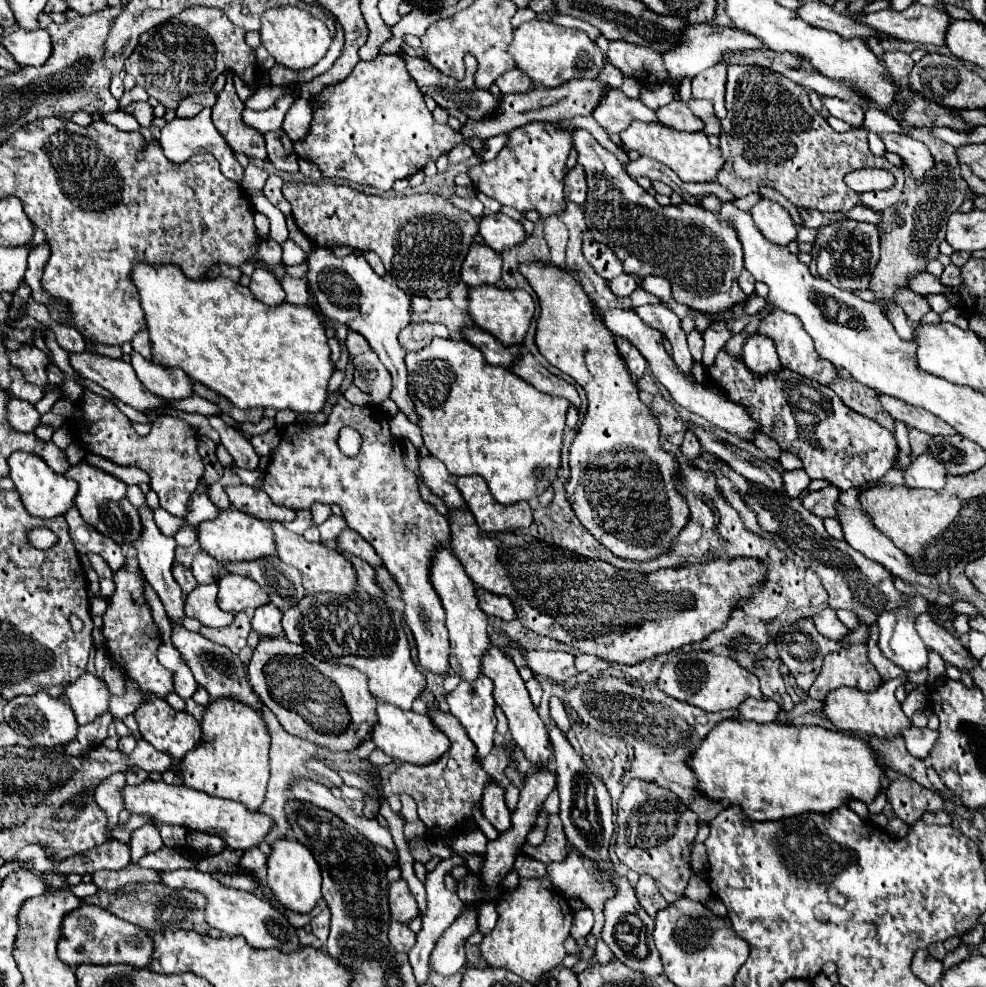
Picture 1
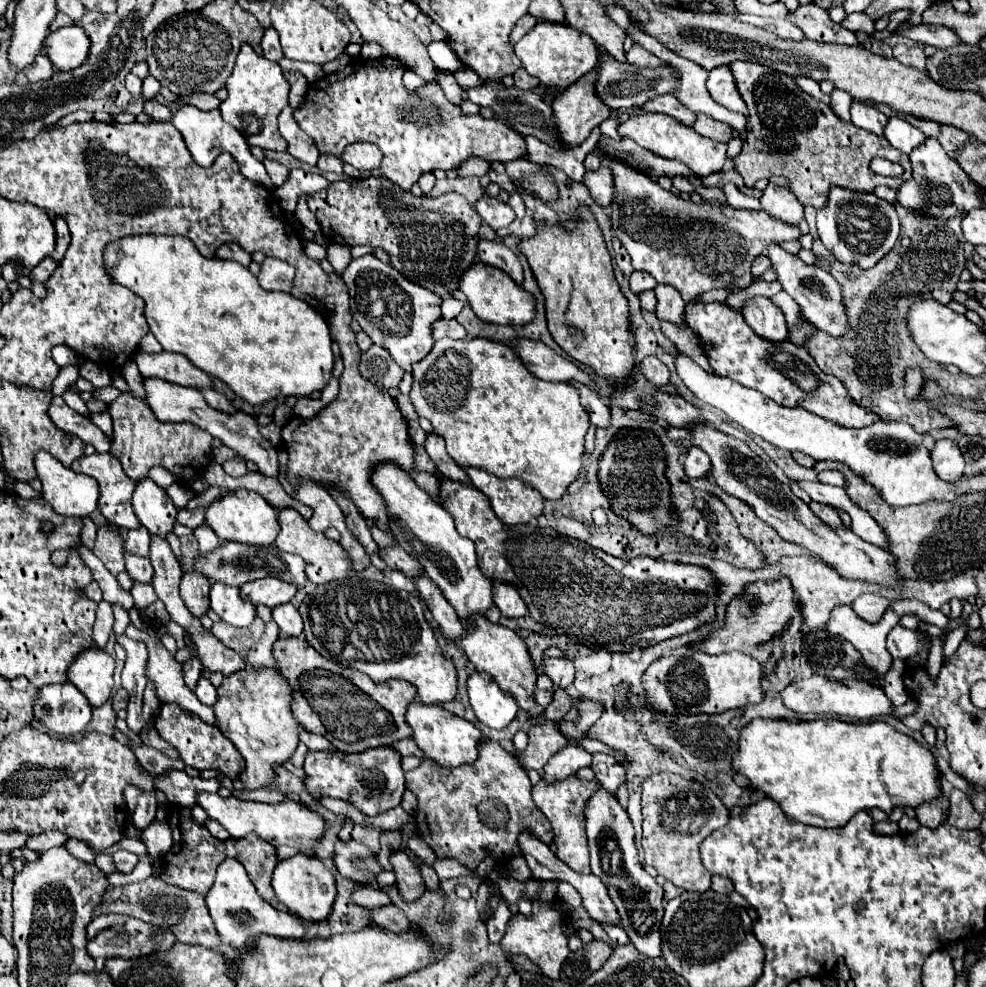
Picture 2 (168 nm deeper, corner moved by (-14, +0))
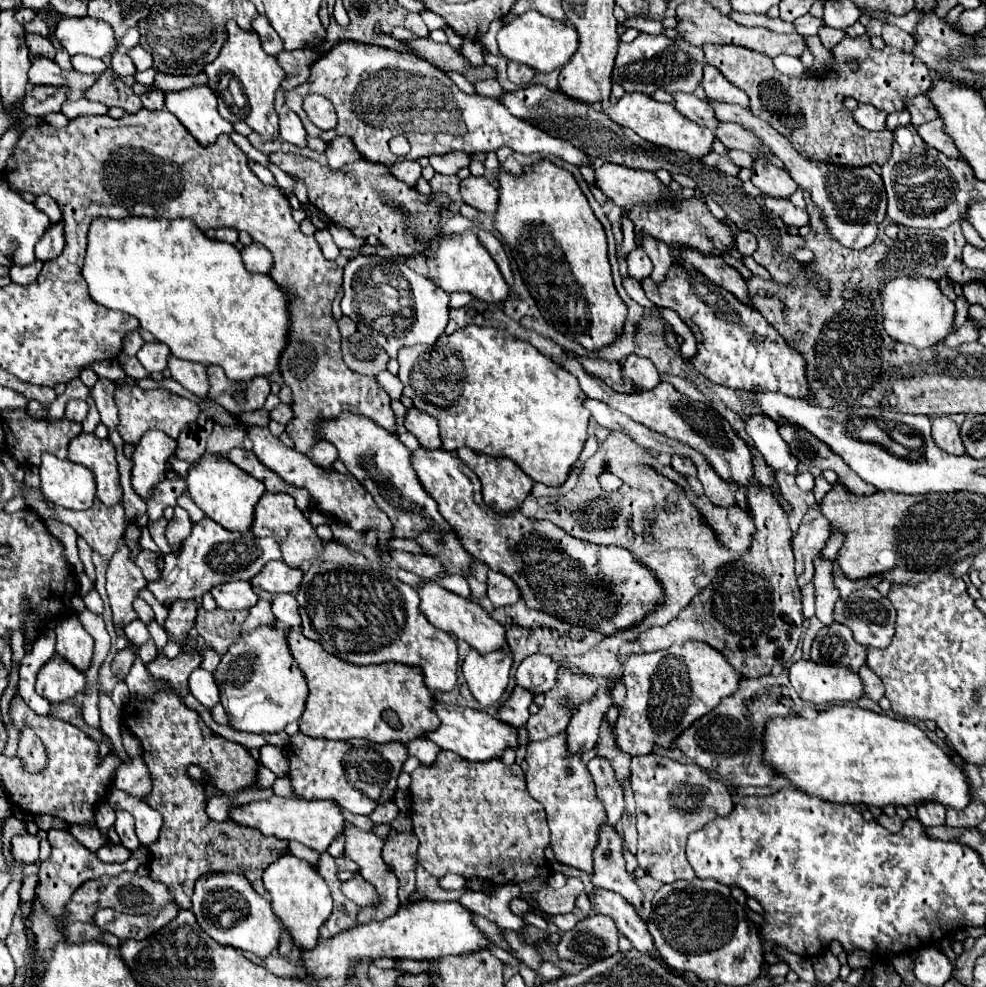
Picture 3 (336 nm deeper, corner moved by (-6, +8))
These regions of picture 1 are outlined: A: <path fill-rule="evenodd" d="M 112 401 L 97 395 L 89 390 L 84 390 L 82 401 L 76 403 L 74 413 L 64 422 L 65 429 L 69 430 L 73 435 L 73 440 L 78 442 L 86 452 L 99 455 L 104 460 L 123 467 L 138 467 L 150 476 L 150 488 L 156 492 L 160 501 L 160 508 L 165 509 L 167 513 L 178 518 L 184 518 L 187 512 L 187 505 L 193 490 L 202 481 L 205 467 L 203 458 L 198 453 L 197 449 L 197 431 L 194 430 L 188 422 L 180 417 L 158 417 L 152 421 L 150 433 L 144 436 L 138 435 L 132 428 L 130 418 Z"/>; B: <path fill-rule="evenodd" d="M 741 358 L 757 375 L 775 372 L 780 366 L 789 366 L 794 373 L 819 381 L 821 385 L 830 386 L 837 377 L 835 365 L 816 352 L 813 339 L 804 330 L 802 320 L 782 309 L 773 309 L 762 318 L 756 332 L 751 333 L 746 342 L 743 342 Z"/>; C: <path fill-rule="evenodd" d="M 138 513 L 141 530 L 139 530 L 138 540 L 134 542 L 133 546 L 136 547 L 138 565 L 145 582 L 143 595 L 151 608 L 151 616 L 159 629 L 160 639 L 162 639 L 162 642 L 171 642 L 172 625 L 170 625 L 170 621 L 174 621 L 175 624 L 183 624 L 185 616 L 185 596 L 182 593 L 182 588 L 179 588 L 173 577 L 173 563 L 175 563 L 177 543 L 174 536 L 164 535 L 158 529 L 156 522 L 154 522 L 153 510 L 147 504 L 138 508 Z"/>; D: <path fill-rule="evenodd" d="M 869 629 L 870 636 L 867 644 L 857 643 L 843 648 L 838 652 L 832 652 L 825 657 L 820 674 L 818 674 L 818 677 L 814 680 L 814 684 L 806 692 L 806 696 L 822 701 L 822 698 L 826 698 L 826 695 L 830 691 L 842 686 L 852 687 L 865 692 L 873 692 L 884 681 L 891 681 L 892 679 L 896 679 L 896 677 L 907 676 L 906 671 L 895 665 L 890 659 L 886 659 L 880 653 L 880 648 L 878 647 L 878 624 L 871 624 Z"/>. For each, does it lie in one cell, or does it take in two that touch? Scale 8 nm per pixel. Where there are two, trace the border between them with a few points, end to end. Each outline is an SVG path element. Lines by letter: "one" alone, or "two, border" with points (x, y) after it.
A: one
B: two, border (756, 331), (765, 334), (773, 343), (781, 365)
C: two, border (143, 578), (157, 594), (170, 620)
D: two, border (867, 644), (867, 659), (883, 681)

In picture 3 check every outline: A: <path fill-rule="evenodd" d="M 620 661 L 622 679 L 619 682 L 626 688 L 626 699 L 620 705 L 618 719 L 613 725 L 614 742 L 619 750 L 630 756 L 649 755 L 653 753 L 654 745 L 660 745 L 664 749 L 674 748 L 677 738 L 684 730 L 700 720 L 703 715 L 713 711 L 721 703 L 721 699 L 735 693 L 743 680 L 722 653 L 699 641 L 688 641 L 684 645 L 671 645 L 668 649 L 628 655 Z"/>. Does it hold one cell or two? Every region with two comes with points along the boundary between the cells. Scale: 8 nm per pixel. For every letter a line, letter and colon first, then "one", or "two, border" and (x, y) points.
A: one

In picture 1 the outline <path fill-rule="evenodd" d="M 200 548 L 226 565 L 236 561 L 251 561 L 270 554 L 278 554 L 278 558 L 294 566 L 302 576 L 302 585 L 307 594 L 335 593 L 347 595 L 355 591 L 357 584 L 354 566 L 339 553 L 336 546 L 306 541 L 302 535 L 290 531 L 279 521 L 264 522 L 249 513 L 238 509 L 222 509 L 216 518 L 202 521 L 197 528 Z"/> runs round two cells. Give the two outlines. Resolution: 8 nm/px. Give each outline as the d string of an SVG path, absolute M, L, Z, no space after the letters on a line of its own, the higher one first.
M222 509L216 518L202 521L197 528L200 548L226 565L236 561L251 561L276 552L271 522L264 522L238 509Z
M272 521L271 526L278 558L298 569L302 576L302 585L307 594L328 592L347 595L351 591L355 591L357 578L354 566L339 553L336 546L330 549L332 546L330 544L306 541L302 535L290 531L285 524L279 521Z

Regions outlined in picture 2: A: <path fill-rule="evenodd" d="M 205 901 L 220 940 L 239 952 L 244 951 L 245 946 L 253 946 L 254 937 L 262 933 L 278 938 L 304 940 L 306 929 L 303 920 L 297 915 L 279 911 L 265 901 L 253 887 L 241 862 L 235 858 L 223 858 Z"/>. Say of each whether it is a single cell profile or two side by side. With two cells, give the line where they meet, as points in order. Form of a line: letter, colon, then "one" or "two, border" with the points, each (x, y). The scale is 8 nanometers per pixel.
A: one

